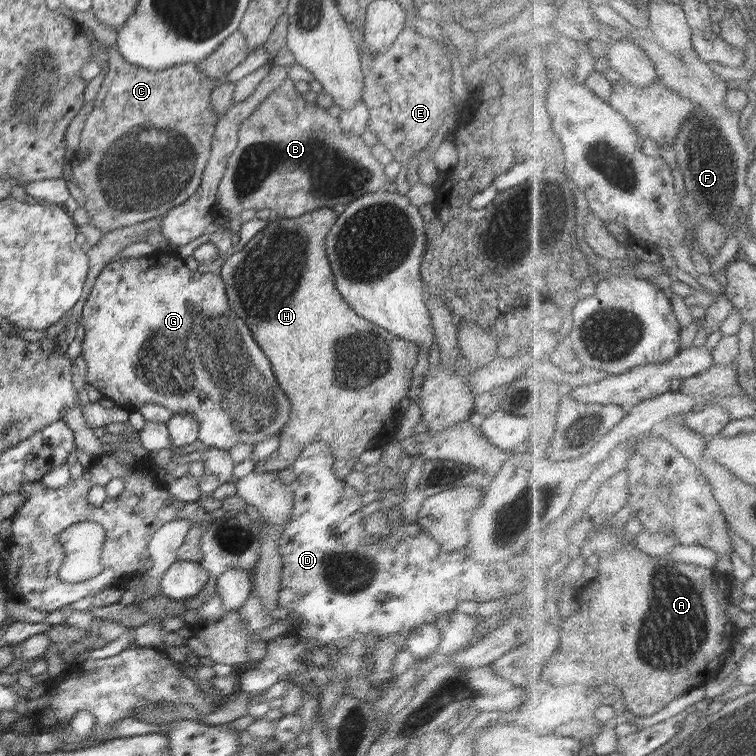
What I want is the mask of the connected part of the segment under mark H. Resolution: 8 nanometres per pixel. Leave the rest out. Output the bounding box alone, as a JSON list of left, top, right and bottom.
[218,207,418,479]

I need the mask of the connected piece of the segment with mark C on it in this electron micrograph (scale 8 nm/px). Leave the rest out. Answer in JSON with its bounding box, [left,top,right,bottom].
[70,45,220,235]

